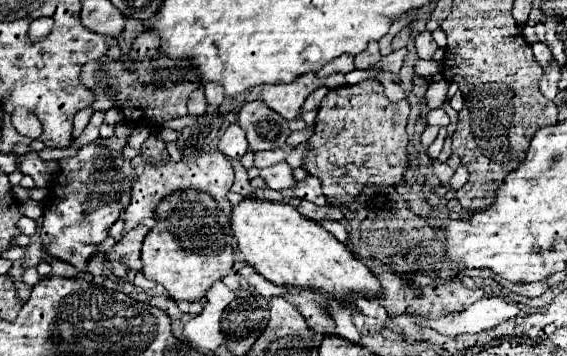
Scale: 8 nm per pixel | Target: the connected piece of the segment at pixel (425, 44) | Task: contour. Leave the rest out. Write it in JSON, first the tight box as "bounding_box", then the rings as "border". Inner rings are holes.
{"bounding_box":[415,30,439,60],"border":[[[425,30],[425,32],[421,32],[421,34],[415,38],[415,48],[417,48],[419,58],[423,58],[423,60],[431,60],[433,54],[435,54],[435,50],[437,50],[439,46],[437,46],[437,42],[433,40],[431,32]]]}

